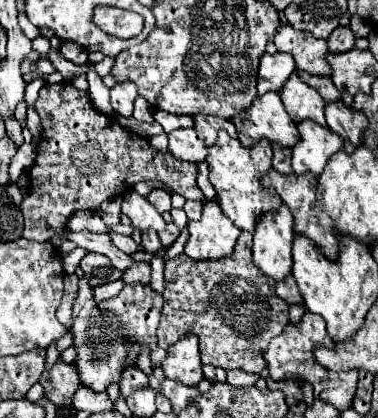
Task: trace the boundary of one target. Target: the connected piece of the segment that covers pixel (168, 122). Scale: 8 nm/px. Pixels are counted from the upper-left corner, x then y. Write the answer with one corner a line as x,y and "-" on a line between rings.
155,111
155,121
163,127
165,133
171,133
181,127
193,127
191,115
169,115
167,111

